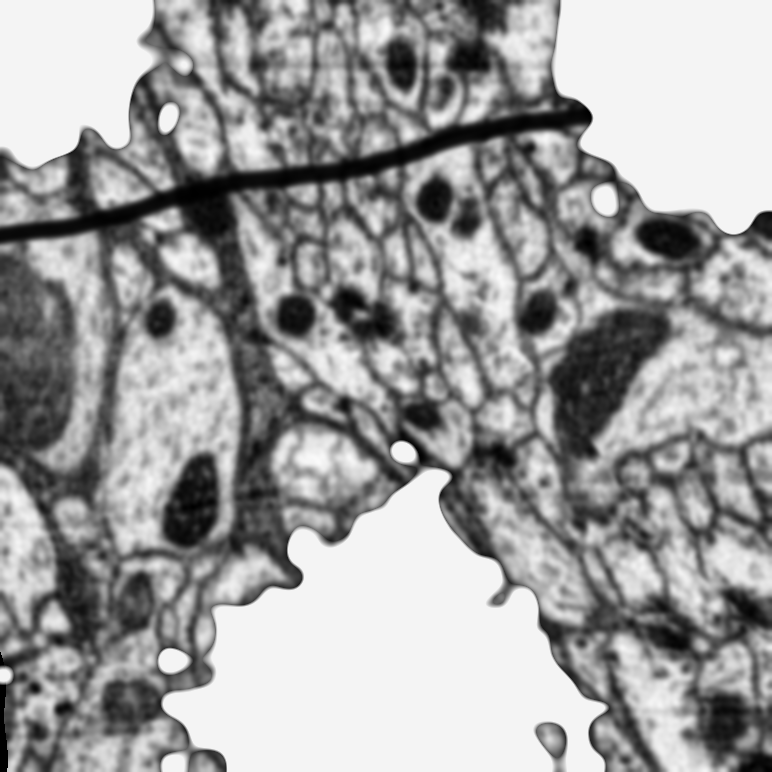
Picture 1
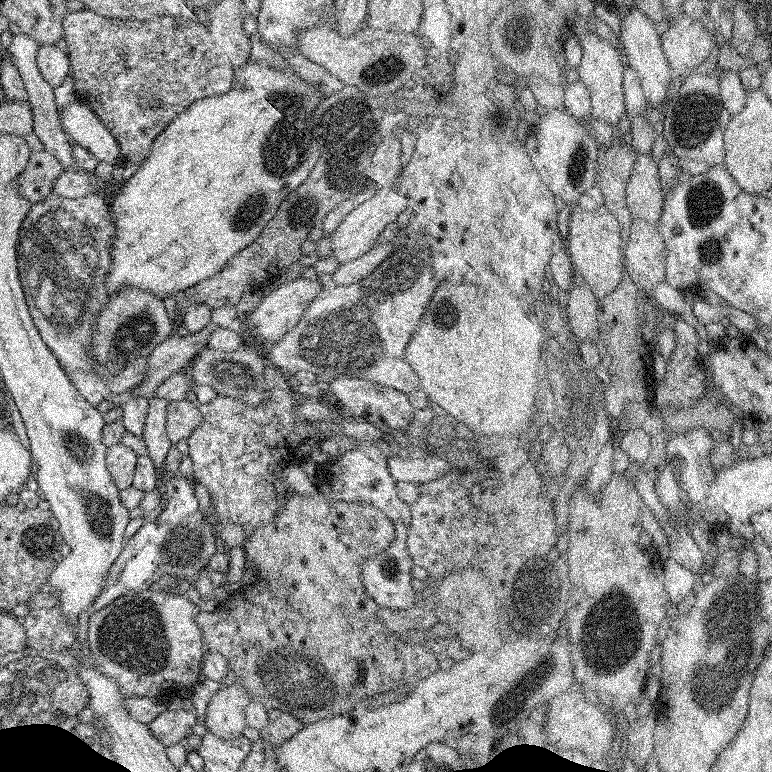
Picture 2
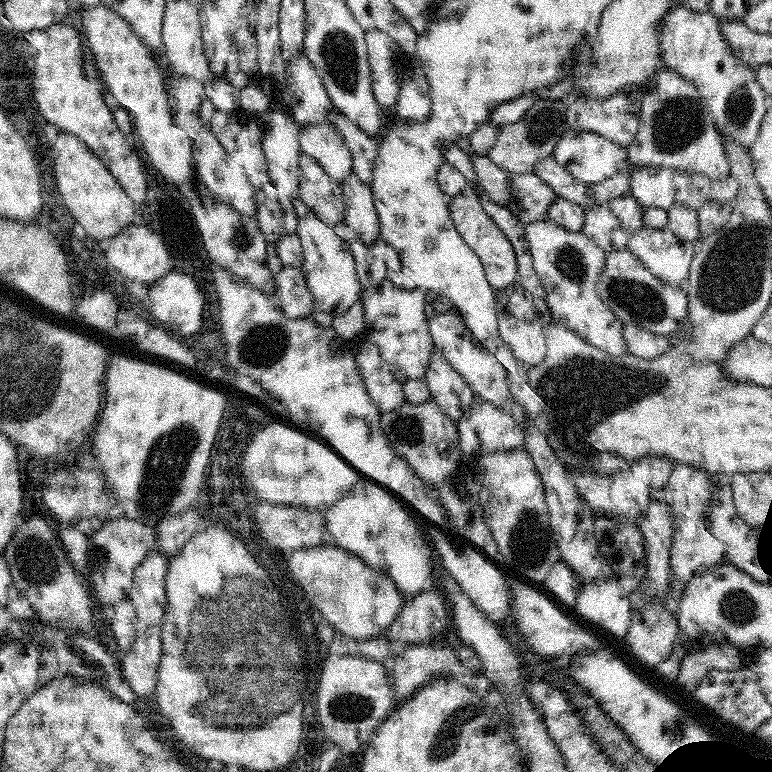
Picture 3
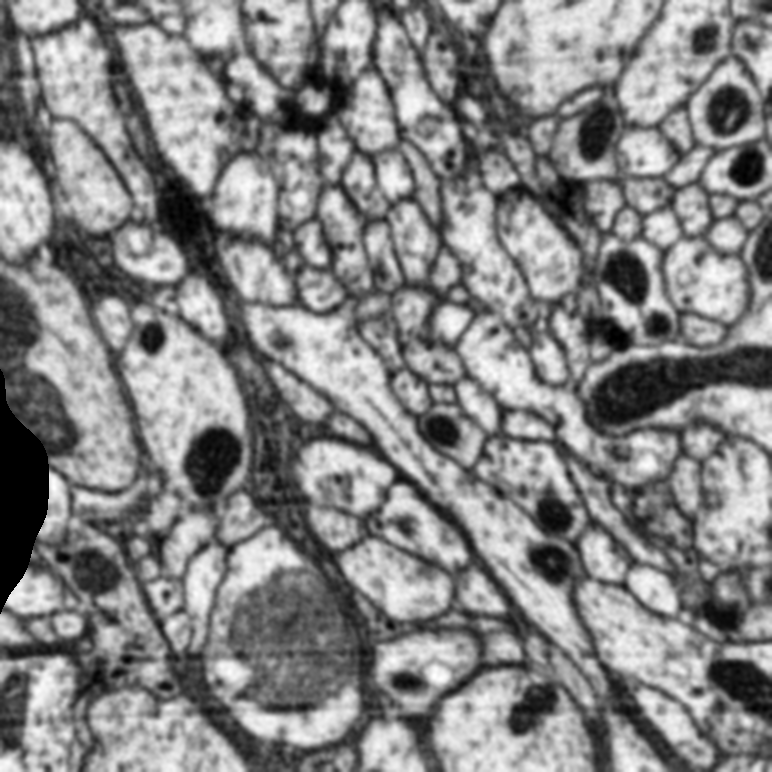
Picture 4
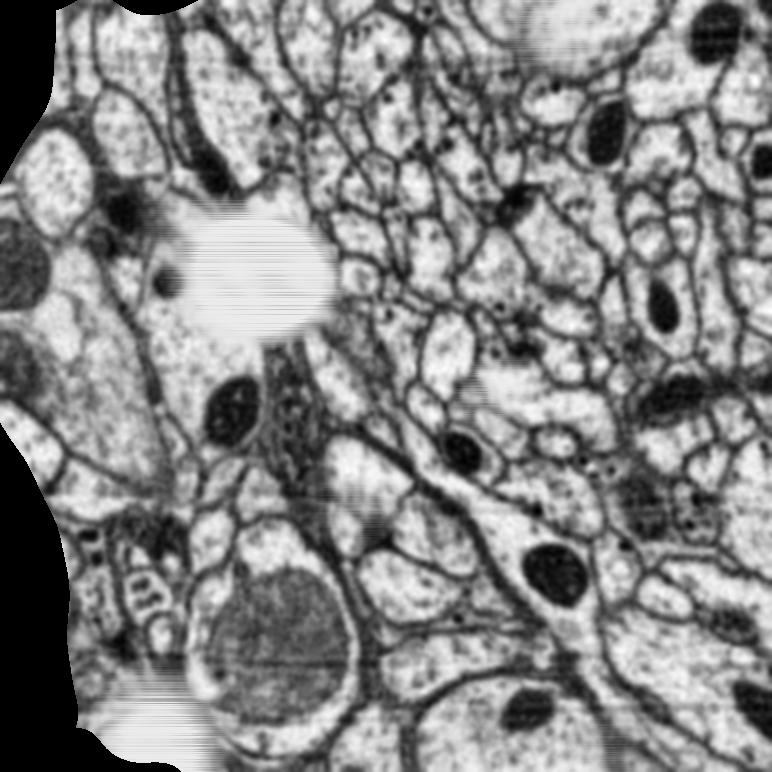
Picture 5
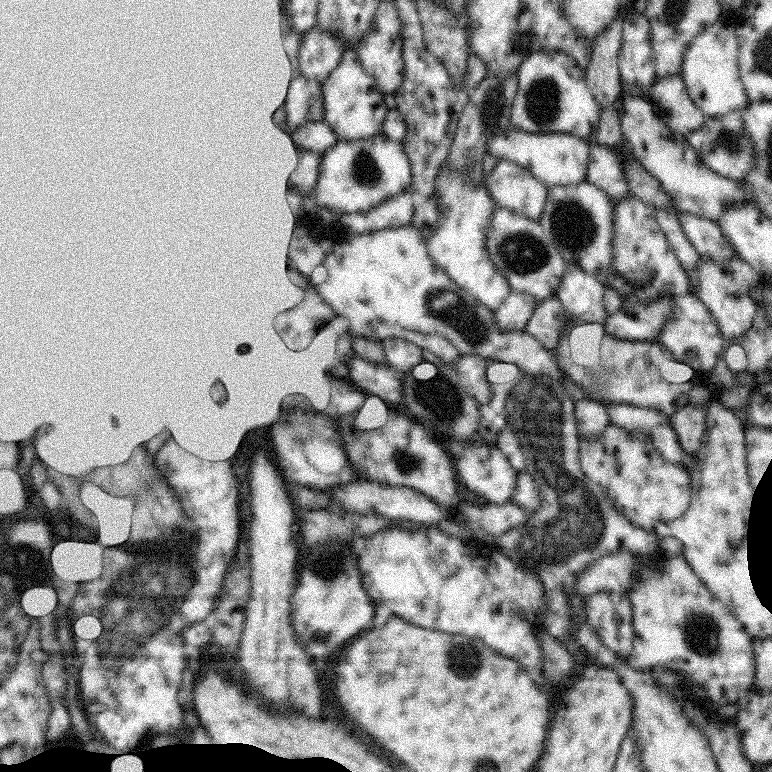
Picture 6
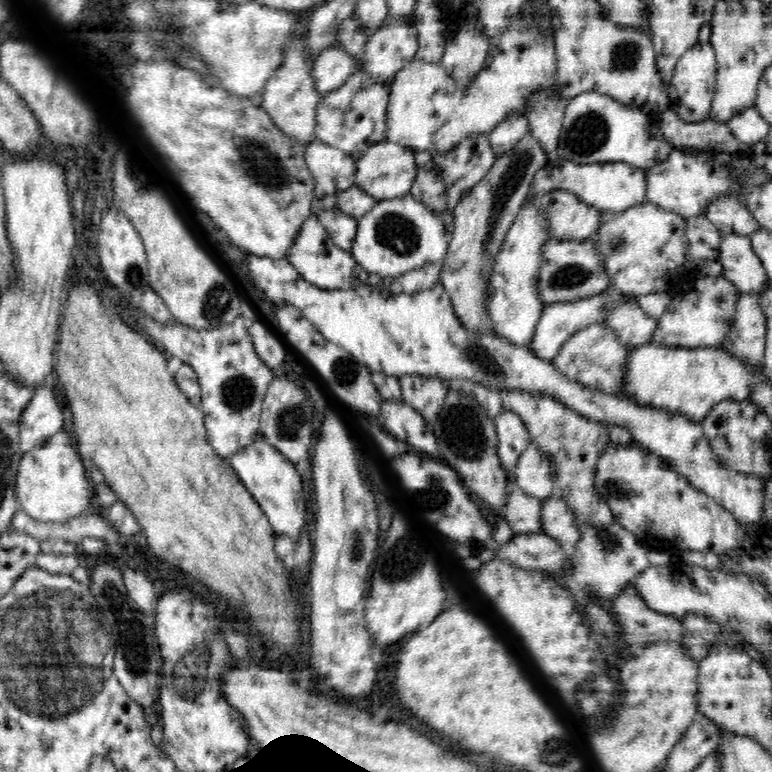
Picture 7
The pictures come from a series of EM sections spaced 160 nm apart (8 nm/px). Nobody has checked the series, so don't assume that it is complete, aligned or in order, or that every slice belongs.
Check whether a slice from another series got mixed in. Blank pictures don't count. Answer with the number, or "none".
2

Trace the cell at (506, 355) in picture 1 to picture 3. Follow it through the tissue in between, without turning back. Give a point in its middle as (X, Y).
(513, 40)

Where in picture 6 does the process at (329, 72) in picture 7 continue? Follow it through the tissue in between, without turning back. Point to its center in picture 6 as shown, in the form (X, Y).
(302, 10)

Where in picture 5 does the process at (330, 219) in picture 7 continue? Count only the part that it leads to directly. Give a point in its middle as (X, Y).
(359, 278)

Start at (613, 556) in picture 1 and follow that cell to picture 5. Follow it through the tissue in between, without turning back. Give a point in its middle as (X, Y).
(661, 597)

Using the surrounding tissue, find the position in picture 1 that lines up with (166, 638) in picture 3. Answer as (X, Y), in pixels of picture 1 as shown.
(202, 634)

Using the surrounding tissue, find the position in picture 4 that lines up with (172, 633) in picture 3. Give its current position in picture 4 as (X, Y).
(222, 635)

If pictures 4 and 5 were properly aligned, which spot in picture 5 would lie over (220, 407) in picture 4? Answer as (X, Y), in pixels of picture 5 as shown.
(239, 385)

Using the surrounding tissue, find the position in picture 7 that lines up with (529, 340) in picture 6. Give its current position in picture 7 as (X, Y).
(554, 379)

